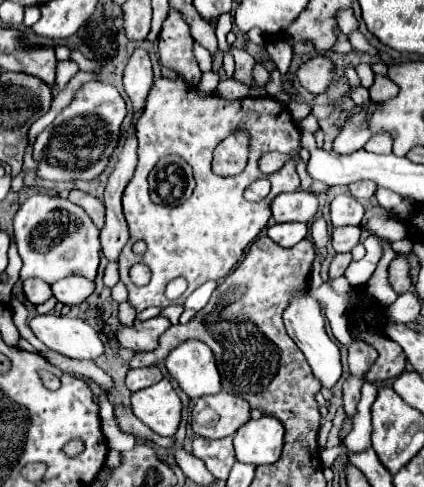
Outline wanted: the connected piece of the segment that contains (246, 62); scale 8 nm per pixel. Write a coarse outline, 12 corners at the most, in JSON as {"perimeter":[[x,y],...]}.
{"perimeter":[[236,46],[228,50],[236,62],[236,80],[252,82],[254,58]]}

